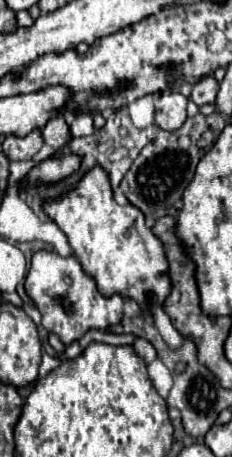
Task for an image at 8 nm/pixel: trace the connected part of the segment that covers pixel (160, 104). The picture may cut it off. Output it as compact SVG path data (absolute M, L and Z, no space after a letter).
M177 91L161 93L155 97L155 123L165 131L179 129L187 119L189 99Z

